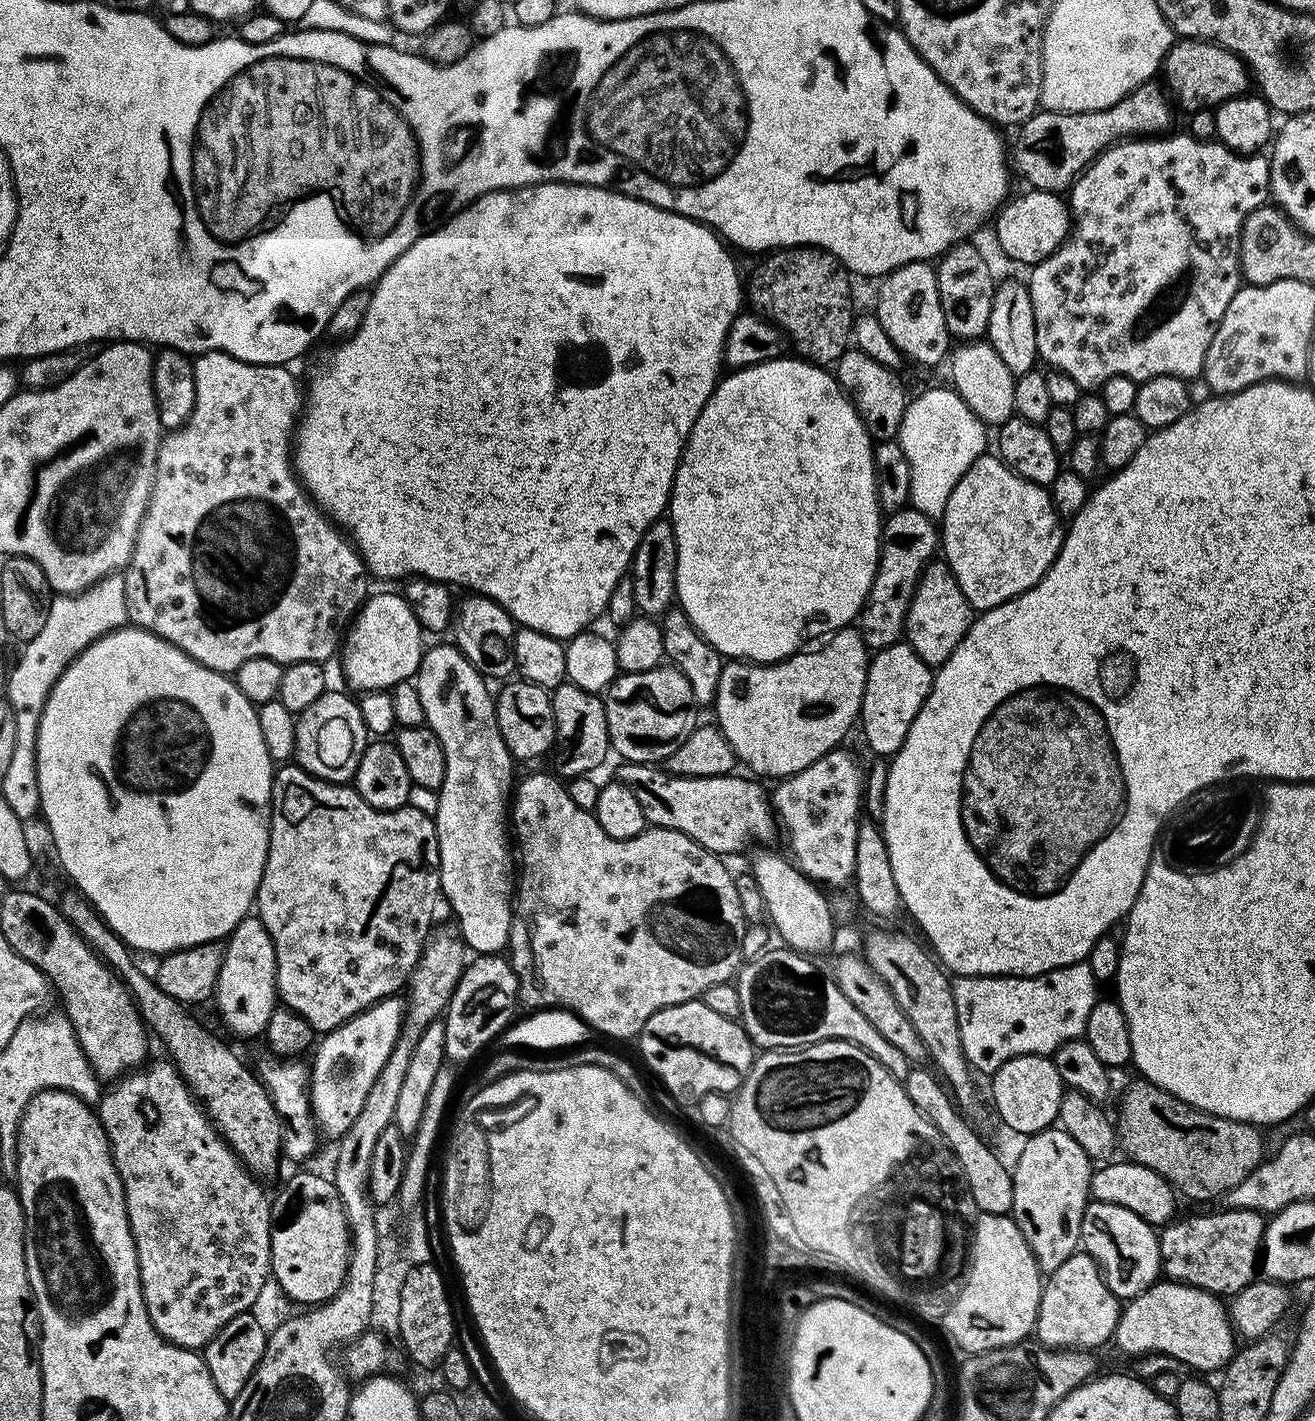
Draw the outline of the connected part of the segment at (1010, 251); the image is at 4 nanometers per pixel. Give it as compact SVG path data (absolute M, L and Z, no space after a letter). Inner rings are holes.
M1028 190L1025 196L1017 200L1009 199L996 213L995 224L996 240L1001 250L1010 259L1027 266L1035 266L1041 260L1048 259L1050 253L1057 252L1074 227L1067 203L1057 193L1039 190Z

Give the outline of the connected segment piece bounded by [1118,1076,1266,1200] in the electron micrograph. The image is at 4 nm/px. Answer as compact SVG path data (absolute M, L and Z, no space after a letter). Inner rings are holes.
M1135 1077L1135 1081L1124 1092L1120 1100L1120 1124L1118 1120L1118 1136L1127 1155L1135 1163L1154 1170L1164 1177L1177 1193L1189 1196L1192 1200L1212 1200L1231 1193L1250 1175L1265 1159L1264 1140L1260 1137L1261 1129L1257 1125L1243 1120L1227 1120L1225 1116L1212 1116L1201 1112L1199 1108L1180 1100L1174 1094L1162 1090L1144 1077ZM1228 1121L1228 1132L1236 1132L1236 1152L1232 1152L1232 1164L1240 1168L1240 1172L1232 1172L1236 1180L1212 1180L1208 1172L1200 1176L1200 1168L1208 1164L1208 1156L1216 1160L1216 1156L1224 1156L1224 1152L1216 1152L1216 1140L1212 1140L1212 1132L1220 1132L1220 1124Z

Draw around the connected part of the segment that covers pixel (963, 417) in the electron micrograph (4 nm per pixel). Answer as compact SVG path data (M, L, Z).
M951 387L932 388L909 399L898 439L902 450L906 450L912 471L911 507L933 518L943 517L946 502L950 502L950 494L962 474L970 470L978 457L985 455L984 432L986 425Z

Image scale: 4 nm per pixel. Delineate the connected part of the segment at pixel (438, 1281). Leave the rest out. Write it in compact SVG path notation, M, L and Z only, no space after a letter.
M435 1263L413 1264L406 1274L402 1287L402 1302L399 1307L398 1340L404 1343L408 1356L420 1368L439 1369L446 1354L454 1347L452 1340L456 1336L456 1320L452 1317L452 1304L448 1301L448 1288L444 1285L444 1276L435 1268Z

